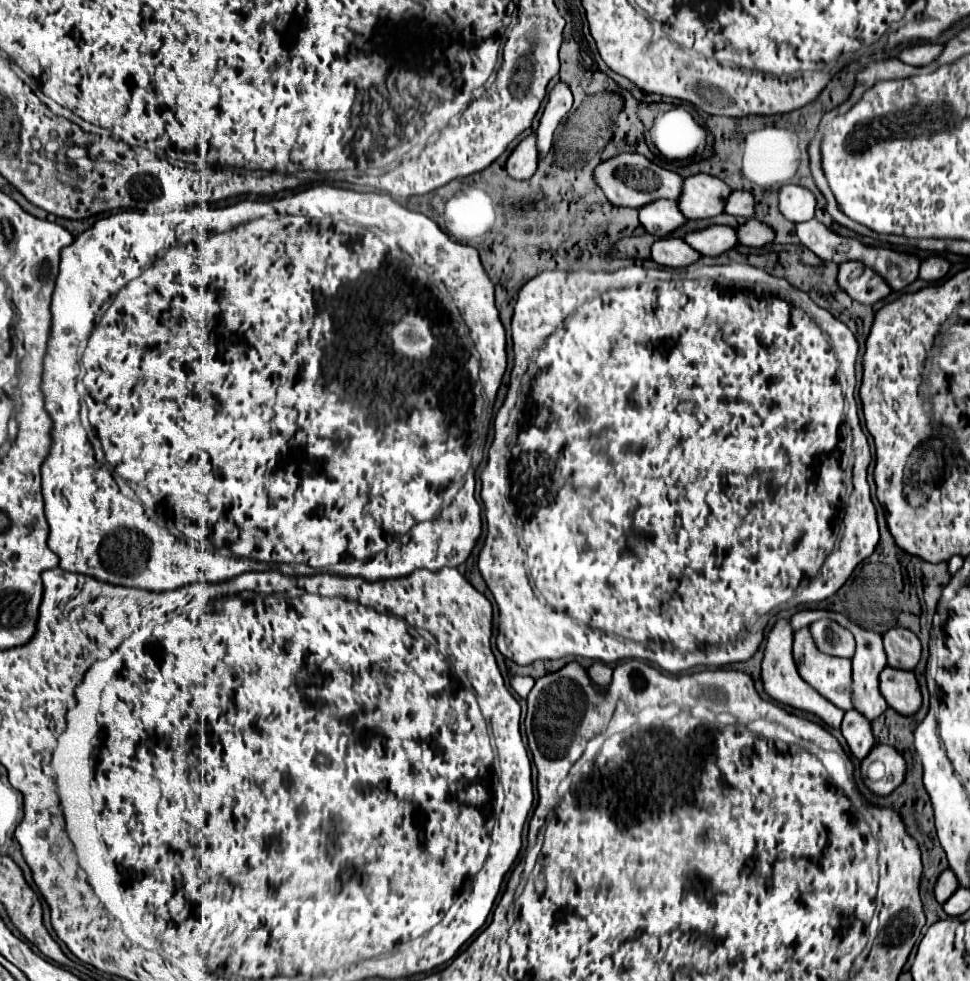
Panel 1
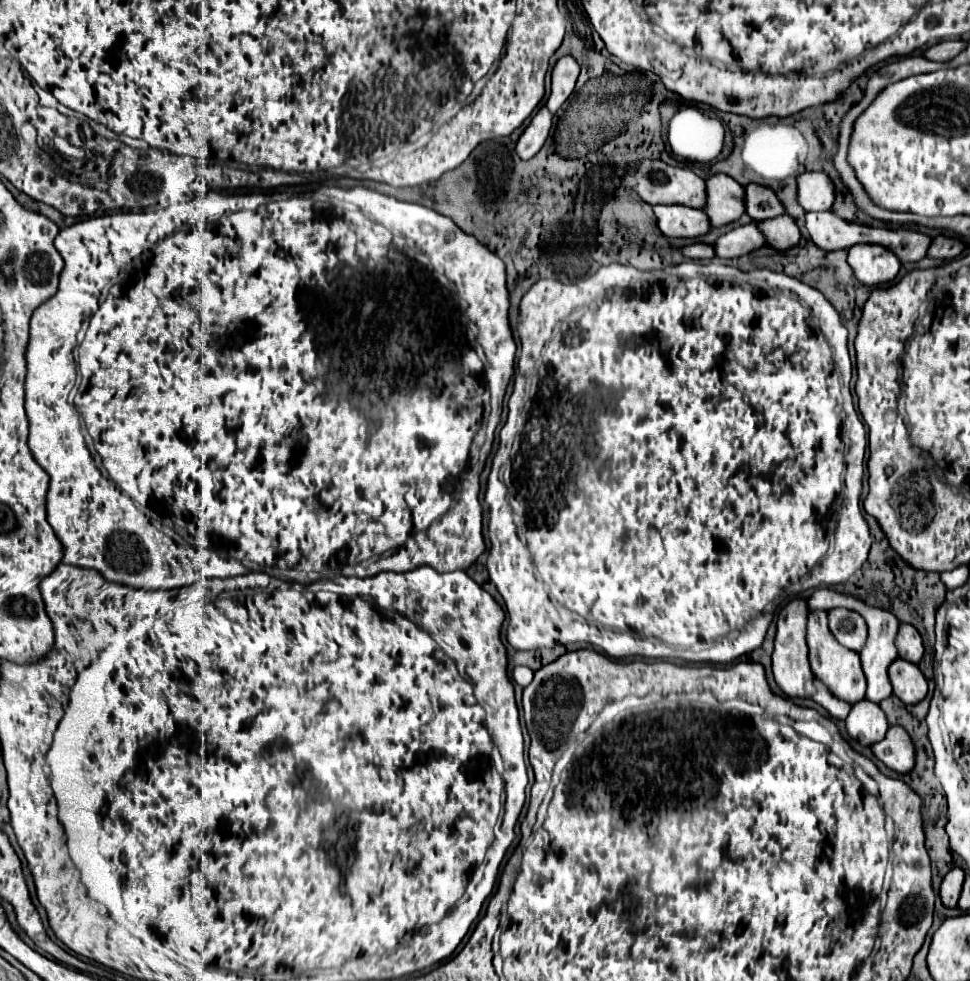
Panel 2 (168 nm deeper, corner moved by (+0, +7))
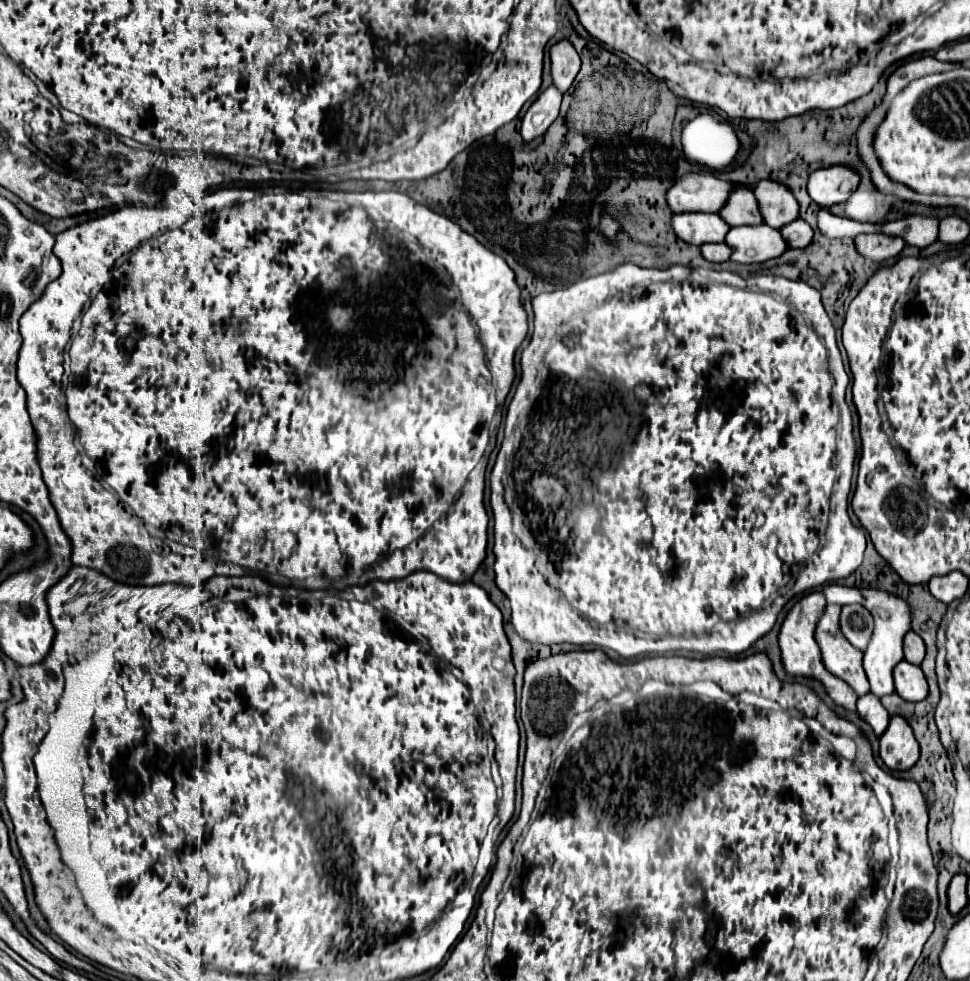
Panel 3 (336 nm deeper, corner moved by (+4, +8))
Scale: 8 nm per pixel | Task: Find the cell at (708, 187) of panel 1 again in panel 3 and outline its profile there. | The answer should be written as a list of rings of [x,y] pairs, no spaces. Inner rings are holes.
[[[739,186],[731,194],[727,206],[719,214],[725,216],[725,222],[729,226],[757,226],[757,224],[763,224],[757,198],[745,186]]]

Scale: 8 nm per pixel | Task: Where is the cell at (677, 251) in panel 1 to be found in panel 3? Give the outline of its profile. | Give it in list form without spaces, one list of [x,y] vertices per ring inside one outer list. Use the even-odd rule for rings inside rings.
[[[723,242],[721,244],[703,244],[701,252],[709,262],[727,262],[731,256],[731,248]]]

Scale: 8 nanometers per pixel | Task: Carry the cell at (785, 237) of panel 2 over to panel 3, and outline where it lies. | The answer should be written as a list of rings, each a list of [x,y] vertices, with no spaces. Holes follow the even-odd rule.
[[[797,218],[795,222],[783,226],[781,234],[783,234],[783,238],[787,240],[787,244],[791,248],[807,248],[811,244],[811,240],[813,240],[815,230],[805,220]]]

